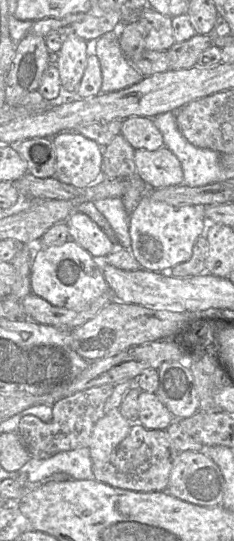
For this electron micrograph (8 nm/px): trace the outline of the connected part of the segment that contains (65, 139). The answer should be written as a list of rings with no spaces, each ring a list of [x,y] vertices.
[[[63,131],[53,137],[56,152],[55,177],[85,189],[99,182],[103,171],[103,148],[77,131]]]

